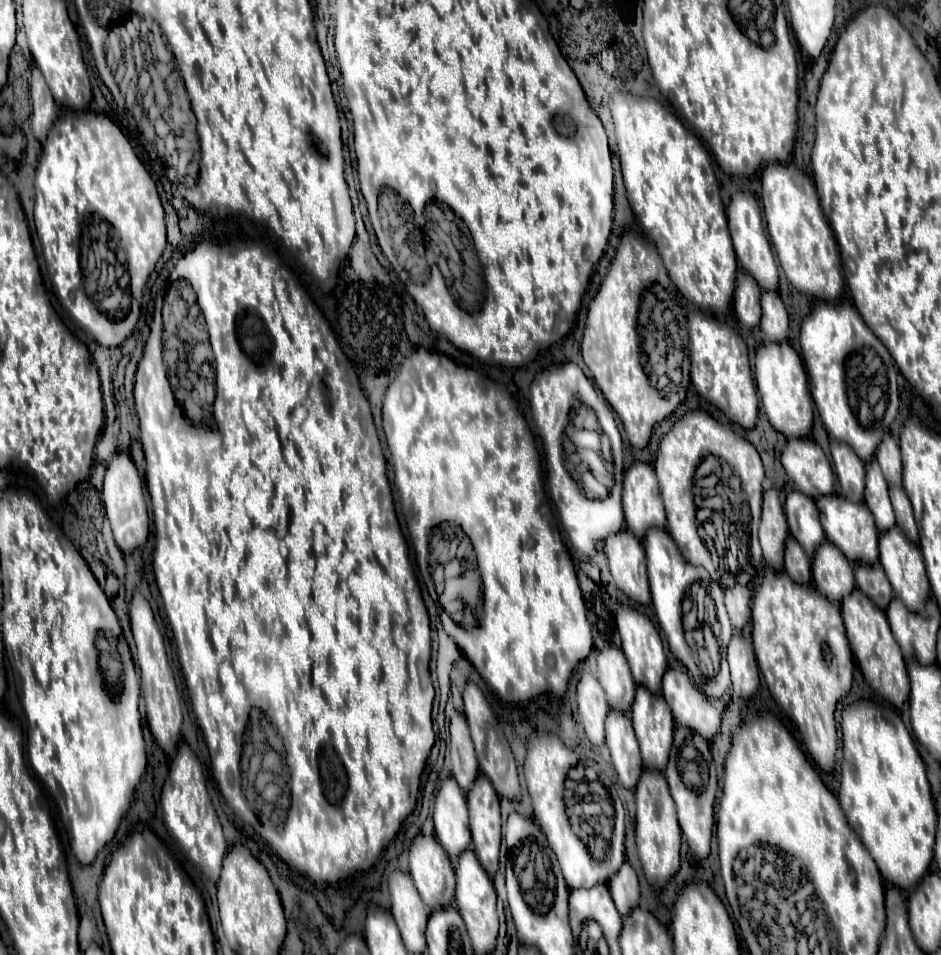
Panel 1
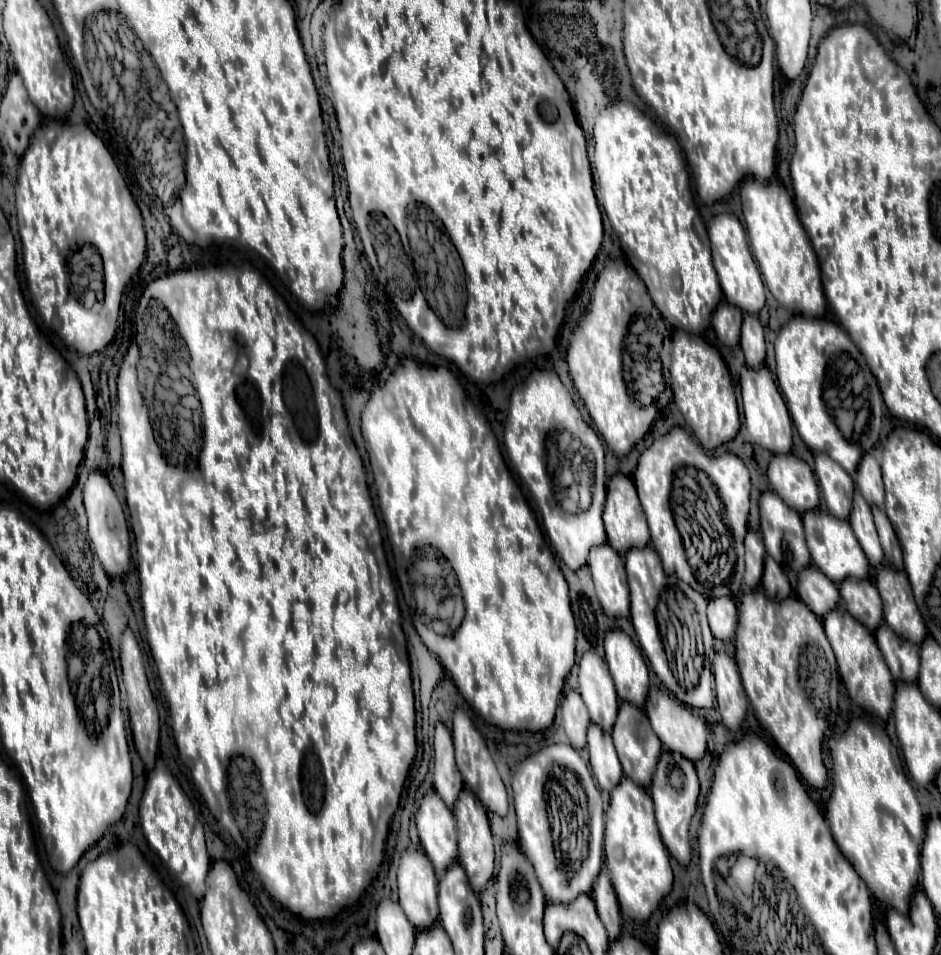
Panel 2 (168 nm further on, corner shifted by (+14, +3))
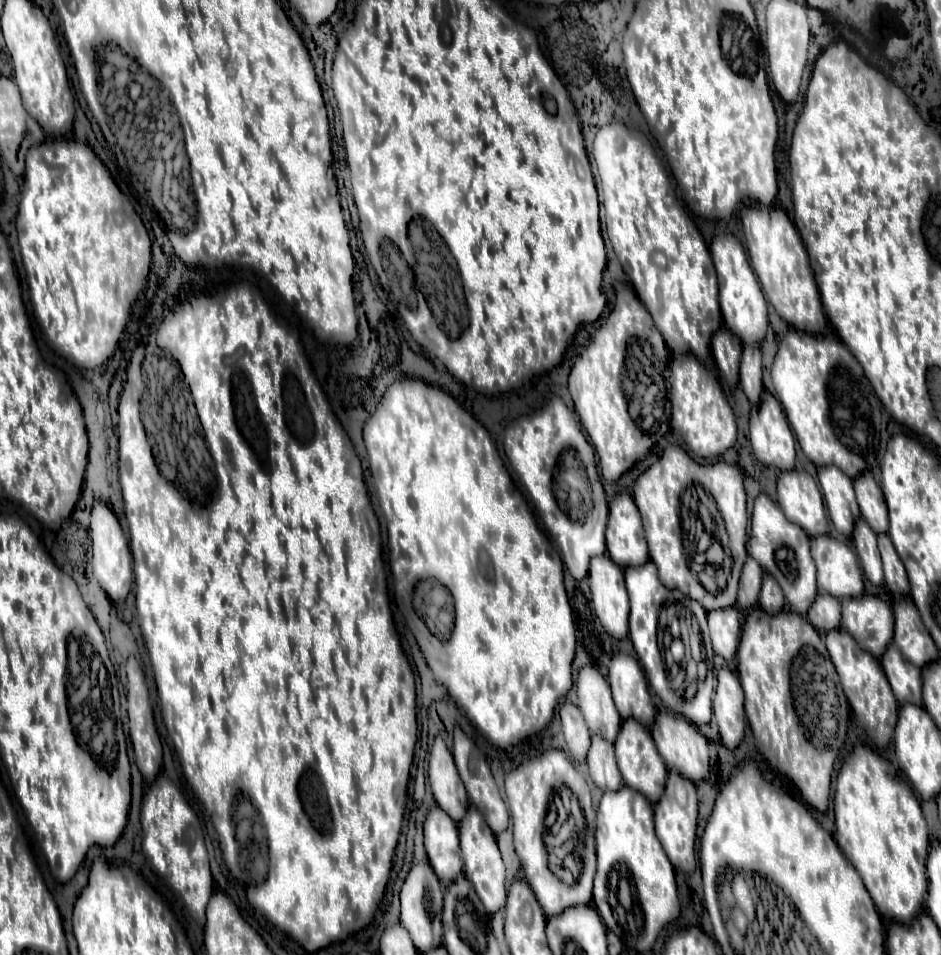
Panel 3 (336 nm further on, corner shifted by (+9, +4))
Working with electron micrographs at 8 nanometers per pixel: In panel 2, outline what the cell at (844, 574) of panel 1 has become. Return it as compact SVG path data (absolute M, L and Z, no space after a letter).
M814 565L800 573L796 591L802 603L806 603L810 611L814 611L814 615L820 619L826 615L826 611L832 611L840 603L838 587L830 583L830 579L826 579L826 575L822 575Z

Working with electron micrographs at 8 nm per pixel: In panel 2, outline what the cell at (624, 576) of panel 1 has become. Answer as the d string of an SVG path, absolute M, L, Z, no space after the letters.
M608 545L592 547L588 555L588 569L594 579L596 595L608 617L630 615L630 591L622 557Z

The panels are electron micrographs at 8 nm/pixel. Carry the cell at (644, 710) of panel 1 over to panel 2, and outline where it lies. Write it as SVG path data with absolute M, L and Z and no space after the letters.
M620 703L620 711L618 711L618 719L614 723L612 729L612 739L614 739L614 747L618 753L618 759L622 763L622 771L626 777L634 779L634 783L638 783L644 789L650 789L652 777L654 777L654 769L656 763L660 759L660 751L662 751L662 743L660 739L654 735L650 721L646 719L646 713L630 703Z

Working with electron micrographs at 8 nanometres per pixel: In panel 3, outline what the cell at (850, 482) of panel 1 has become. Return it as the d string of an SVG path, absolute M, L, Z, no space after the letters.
M823 466L819 468L819 484L835 528L843 536L851 536L853 526L861 516L853 492L853 480L847 478L847 474L843 474L837 466Z

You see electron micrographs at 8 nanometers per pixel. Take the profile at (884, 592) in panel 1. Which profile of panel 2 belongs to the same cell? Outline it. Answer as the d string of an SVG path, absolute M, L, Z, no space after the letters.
M846 579L840 583L840 597L850 615L860 621L868 631L876 631L882 625L882 601L878 595L878 589L872 581L856 581Z

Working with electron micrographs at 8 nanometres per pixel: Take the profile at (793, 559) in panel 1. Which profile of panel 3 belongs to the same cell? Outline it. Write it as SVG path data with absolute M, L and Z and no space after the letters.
M769 572L763 574L759 606L763 606L763 610L767 610L767 614L779 614L779 610L783 610L783 606L785 606L785 594L783 594L779 582Z

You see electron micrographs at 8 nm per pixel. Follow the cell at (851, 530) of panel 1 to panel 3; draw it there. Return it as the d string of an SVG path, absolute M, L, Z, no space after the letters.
M829 534L813 536L811 556L817 564L819 592L827 592L835 598L863 594L863 570L849 544L843 544Z

